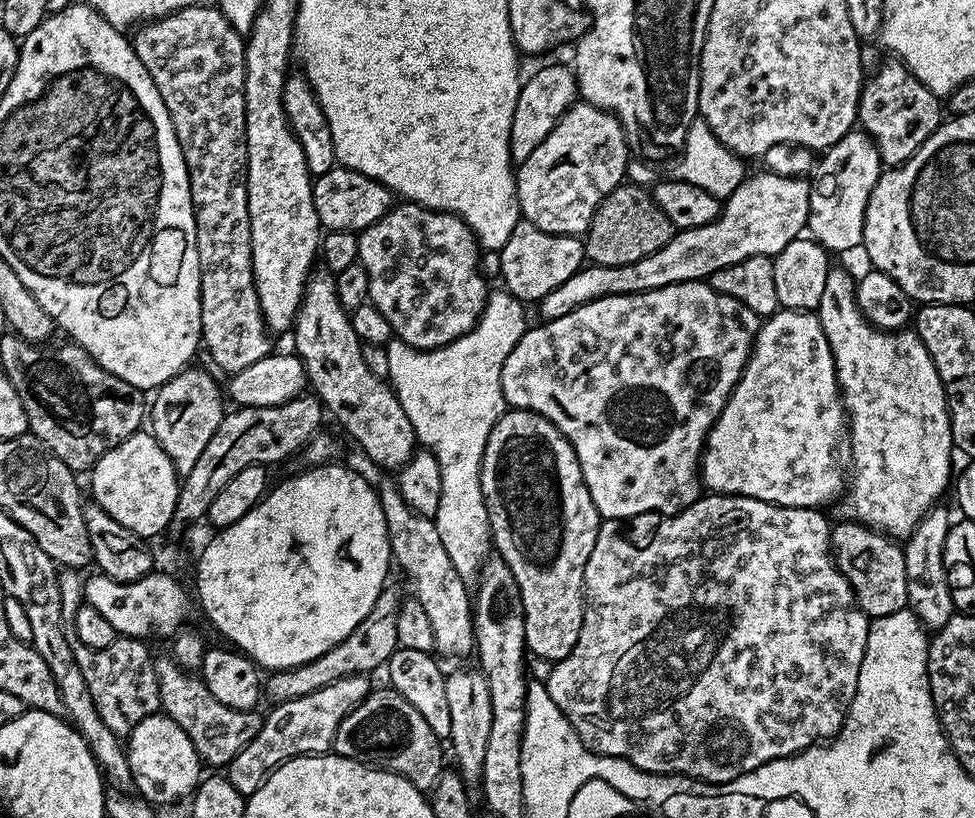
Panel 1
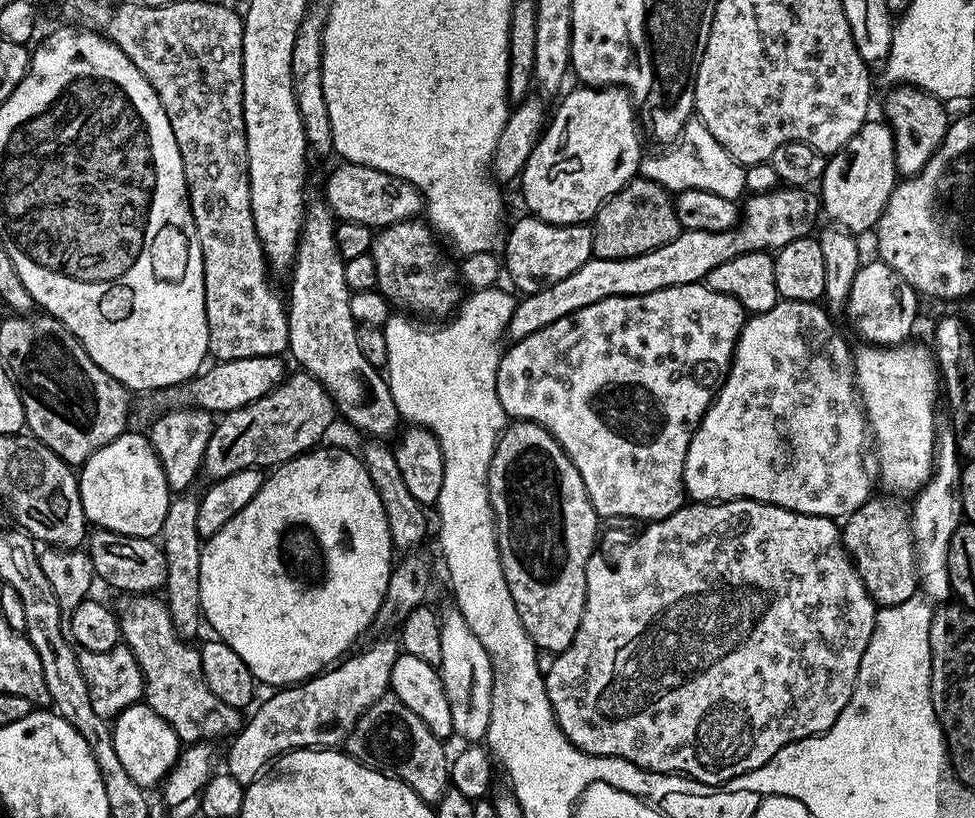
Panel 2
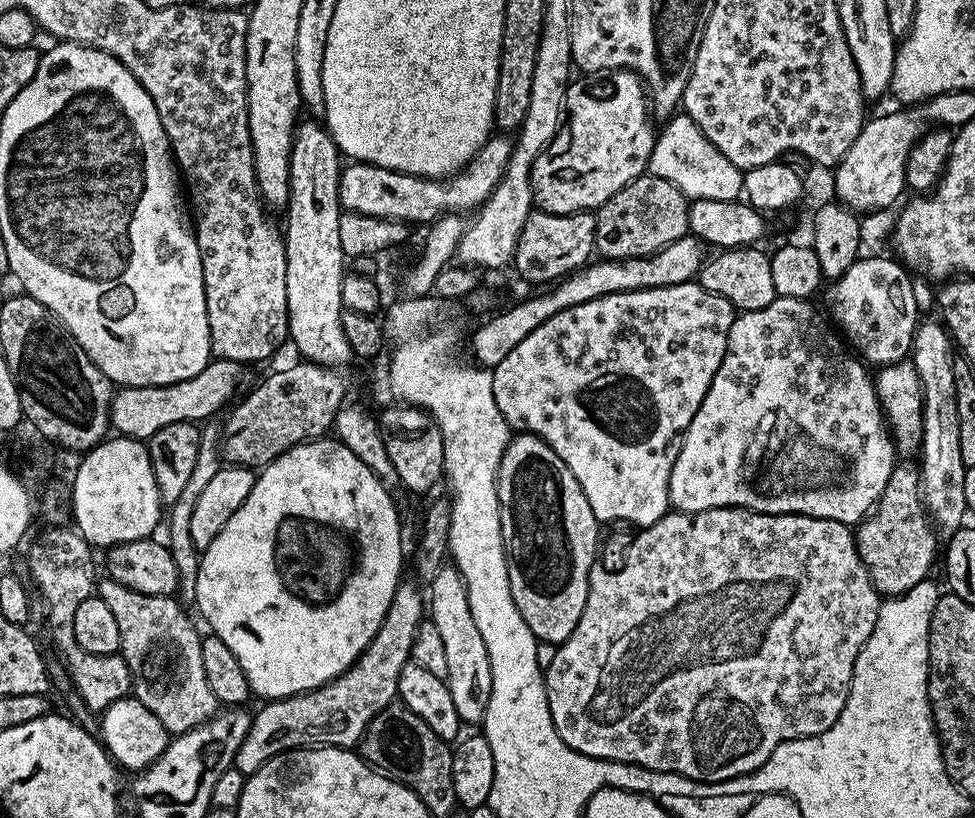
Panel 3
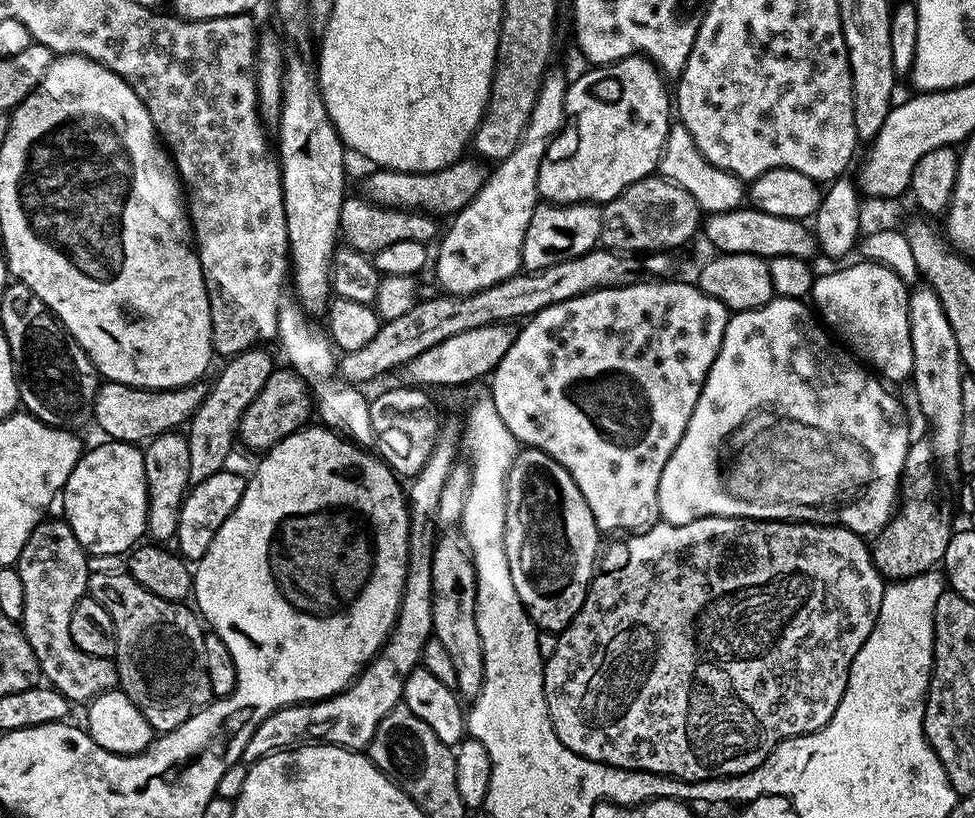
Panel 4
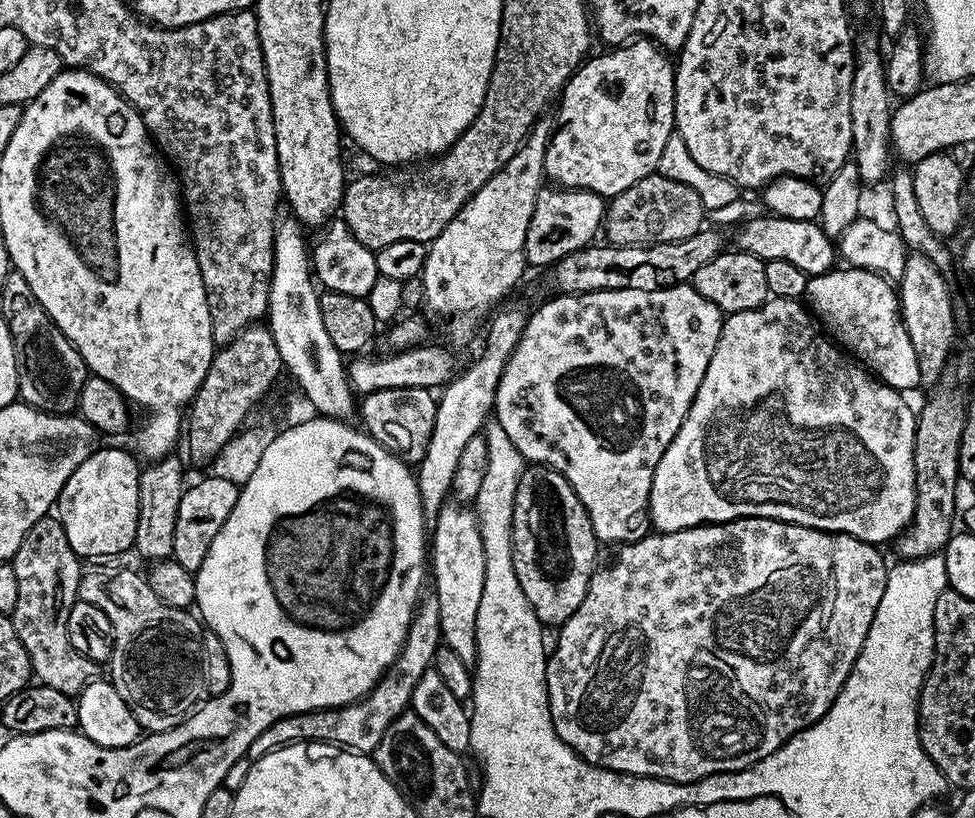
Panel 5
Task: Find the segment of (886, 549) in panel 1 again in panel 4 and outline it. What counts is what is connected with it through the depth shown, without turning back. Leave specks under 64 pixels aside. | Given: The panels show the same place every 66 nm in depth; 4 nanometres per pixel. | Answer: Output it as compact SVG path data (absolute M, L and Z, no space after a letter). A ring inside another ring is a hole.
M913 439L906 450L906 462L900 475L899 499L902 503L888 521L888 525L881 532L875 533L870 544L876 568L881 576L889 581L905 580L933 571L943 561L954 525L952 508L948 505L947 498L940 493L939 483L941 484L941 481L936 471L931 439Z

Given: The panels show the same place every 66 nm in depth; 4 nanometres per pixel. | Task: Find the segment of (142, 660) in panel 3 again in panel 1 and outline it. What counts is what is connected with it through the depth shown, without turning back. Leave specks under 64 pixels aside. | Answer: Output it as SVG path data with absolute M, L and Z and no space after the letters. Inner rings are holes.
M171 658L156 660L156 673L160 679L160 706L163 715L170 717L182 730L186 730L186 738L194 742L194 750L205 765L213 764L213 769L220 770L228 765L242 750L248 746L254 734L262 728L264 716L259 711L243 712L230 710L230 706L222 706L210 690L206 690L203 680L199 675L185 670Z

